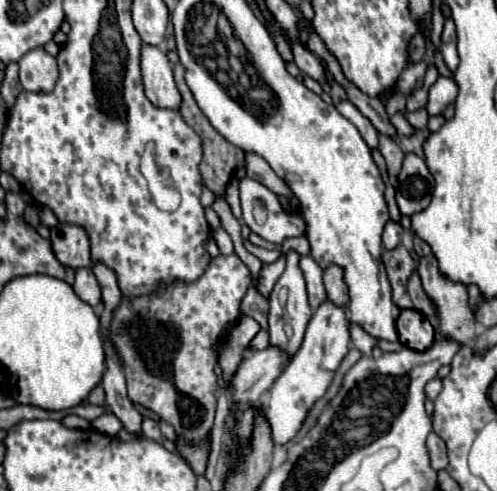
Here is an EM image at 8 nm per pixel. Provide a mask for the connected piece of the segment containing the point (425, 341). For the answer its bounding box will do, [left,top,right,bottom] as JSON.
[396,310,434,350]

